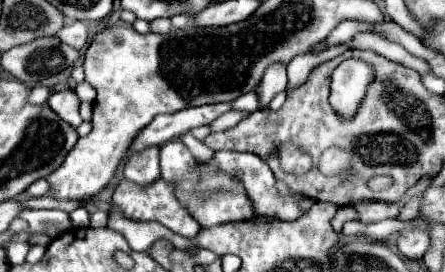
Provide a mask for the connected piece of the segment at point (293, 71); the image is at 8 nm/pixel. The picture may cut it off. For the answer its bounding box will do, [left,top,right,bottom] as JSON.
[287,53,325,87]

